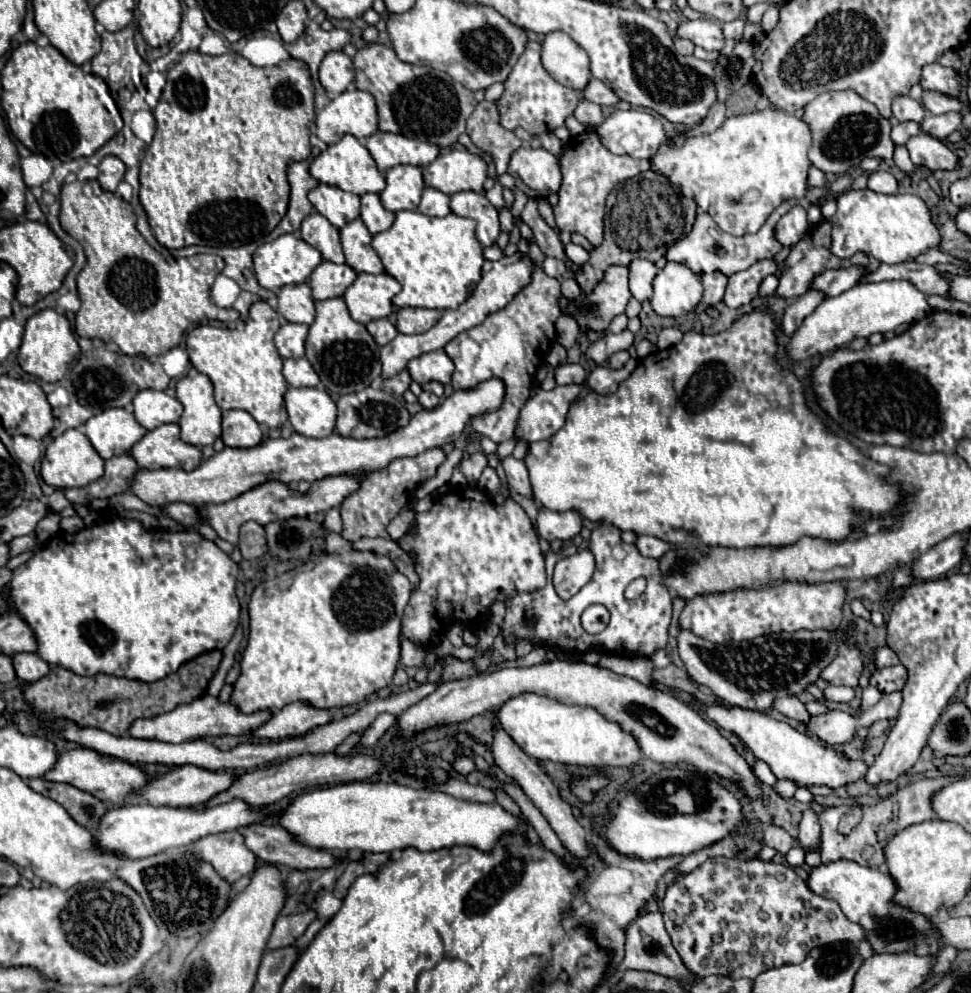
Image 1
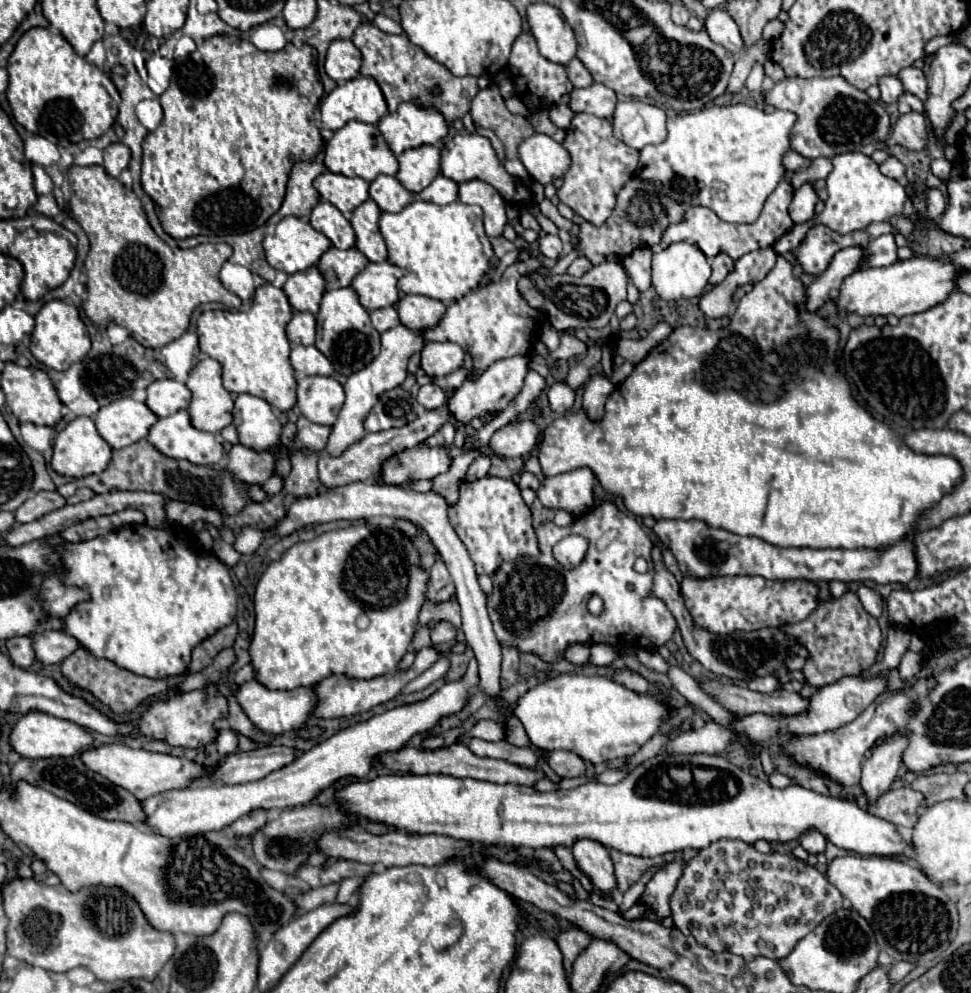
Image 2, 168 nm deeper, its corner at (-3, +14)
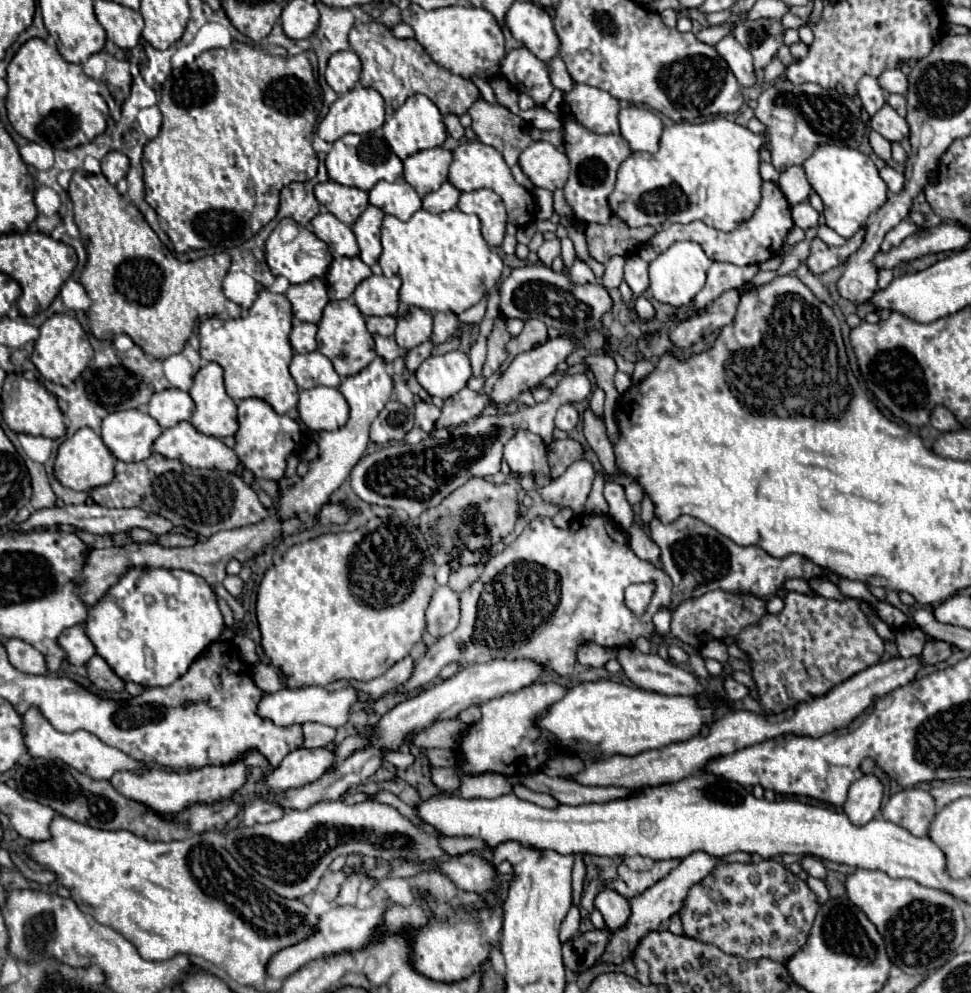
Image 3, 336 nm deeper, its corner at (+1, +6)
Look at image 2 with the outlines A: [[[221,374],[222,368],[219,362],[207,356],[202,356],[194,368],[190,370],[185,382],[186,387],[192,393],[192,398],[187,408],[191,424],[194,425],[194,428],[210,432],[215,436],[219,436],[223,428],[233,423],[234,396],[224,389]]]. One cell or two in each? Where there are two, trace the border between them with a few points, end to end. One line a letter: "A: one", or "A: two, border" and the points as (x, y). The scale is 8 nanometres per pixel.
A: one

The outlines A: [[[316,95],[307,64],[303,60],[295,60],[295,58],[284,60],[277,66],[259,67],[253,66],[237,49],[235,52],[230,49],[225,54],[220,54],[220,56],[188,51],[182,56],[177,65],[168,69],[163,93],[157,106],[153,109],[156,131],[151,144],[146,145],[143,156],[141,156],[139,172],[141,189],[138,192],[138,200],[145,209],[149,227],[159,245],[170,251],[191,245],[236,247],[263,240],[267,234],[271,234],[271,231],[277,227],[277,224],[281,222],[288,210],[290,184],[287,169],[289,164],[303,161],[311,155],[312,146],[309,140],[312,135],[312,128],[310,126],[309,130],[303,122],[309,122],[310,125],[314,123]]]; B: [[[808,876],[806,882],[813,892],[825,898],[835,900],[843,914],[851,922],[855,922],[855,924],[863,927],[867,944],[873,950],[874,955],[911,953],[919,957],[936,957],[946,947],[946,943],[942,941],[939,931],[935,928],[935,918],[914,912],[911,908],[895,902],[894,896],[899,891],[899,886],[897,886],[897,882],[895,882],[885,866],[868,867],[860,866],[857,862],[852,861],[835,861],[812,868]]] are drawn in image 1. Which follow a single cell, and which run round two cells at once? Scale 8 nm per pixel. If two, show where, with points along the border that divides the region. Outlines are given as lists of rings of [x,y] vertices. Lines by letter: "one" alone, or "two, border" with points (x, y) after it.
A: one
B: one

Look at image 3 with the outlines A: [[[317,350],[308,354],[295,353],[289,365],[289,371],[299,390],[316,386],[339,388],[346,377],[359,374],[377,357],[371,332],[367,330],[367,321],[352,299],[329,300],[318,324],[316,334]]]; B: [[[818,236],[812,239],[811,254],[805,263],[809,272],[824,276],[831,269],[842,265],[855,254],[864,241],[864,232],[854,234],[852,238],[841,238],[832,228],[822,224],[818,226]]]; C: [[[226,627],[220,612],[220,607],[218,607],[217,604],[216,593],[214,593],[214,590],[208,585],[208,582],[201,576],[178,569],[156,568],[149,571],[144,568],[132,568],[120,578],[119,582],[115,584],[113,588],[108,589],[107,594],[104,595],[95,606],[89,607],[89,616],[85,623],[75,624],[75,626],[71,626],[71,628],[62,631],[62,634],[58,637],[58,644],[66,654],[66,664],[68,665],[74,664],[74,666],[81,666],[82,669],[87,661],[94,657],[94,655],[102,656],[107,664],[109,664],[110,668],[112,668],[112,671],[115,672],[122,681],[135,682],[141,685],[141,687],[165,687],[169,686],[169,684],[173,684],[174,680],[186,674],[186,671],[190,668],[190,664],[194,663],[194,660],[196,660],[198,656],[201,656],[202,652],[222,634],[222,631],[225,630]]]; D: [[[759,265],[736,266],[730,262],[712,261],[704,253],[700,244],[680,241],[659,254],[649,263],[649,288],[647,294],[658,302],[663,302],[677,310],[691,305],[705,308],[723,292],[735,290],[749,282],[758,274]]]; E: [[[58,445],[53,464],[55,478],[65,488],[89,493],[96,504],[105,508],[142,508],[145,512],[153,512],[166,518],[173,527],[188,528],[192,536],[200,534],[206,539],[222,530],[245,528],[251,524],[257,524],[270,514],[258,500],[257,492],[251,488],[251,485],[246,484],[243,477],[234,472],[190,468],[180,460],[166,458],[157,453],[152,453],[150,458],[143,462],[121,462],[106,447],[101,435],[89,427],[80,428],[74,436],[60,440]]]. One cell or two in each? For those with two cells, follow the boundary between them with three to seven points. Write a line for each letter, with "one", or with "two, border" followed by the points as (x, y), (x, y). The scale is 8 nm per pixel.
A: two, border (317, 350), (329, 360), (333, 369), (342, 379)
B: two, border (817, 237), (834, 246), (842, 245), (847, 239)
C: two, border (85, 623), (85, 633), (97, 654)
D: two, border (712, 261), (706, 272), (703, 286), (691, 300), (692, 304)
E: two, border (117, 460), (114, 463), (114, 477), (110, 482), (94, 487), (89, 493)

